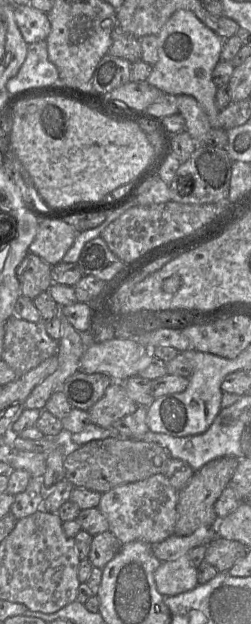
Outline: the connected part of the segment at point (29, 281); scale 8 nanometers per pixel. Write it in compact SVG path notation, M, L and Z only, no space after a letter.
M28 252L16 270L22 296L33 300L46 292L54 283L51 269L52 266L39 256Z

